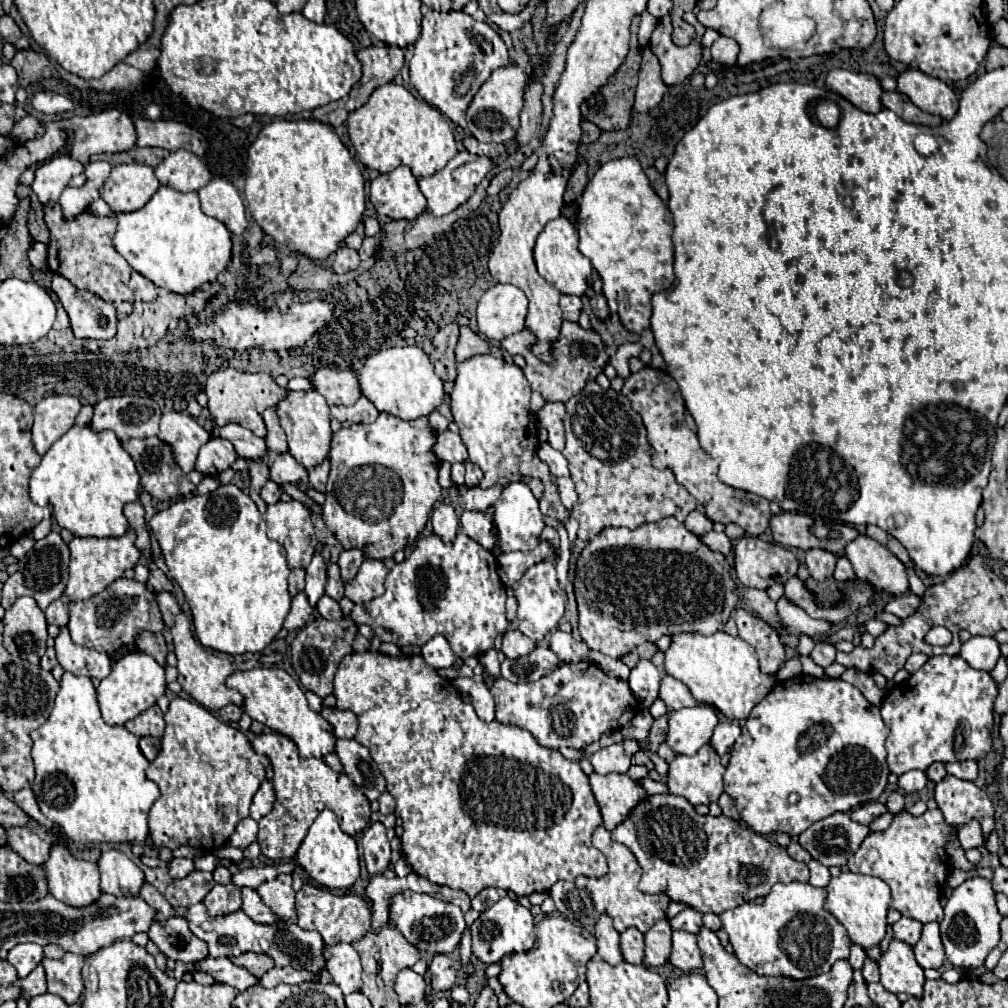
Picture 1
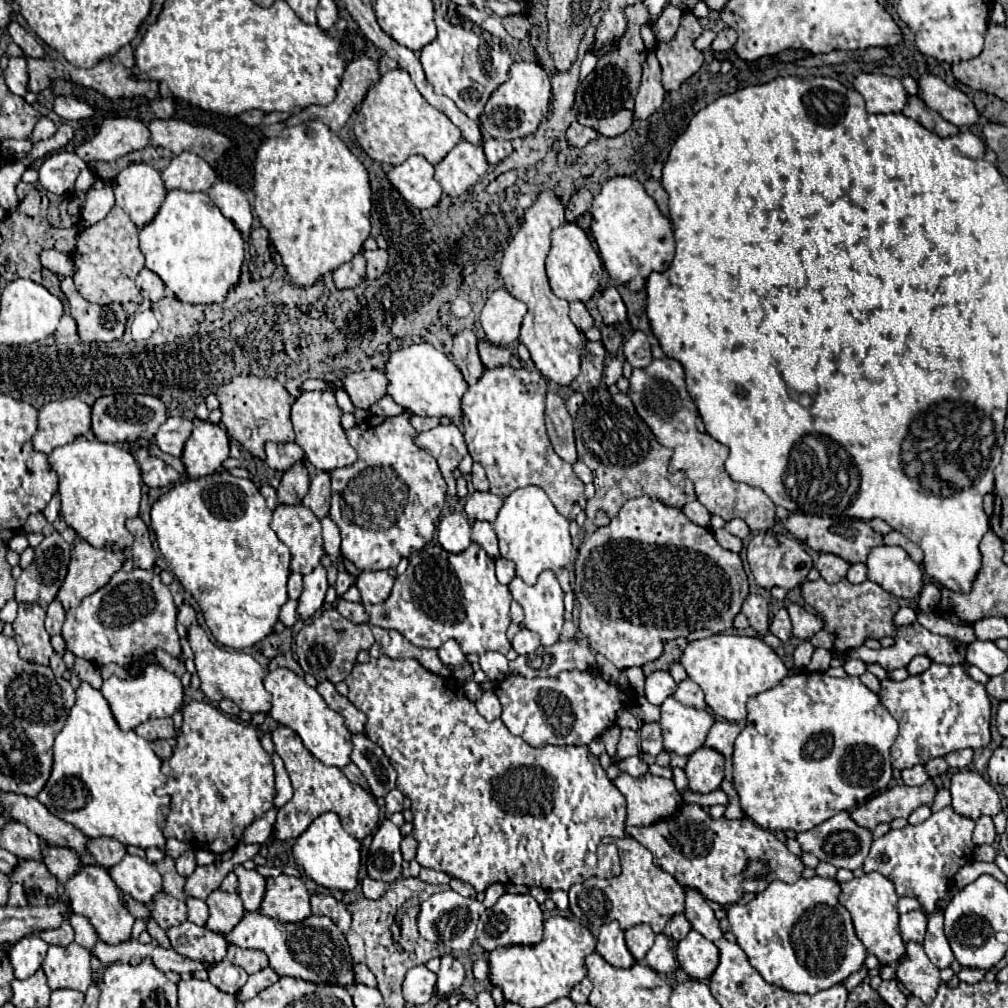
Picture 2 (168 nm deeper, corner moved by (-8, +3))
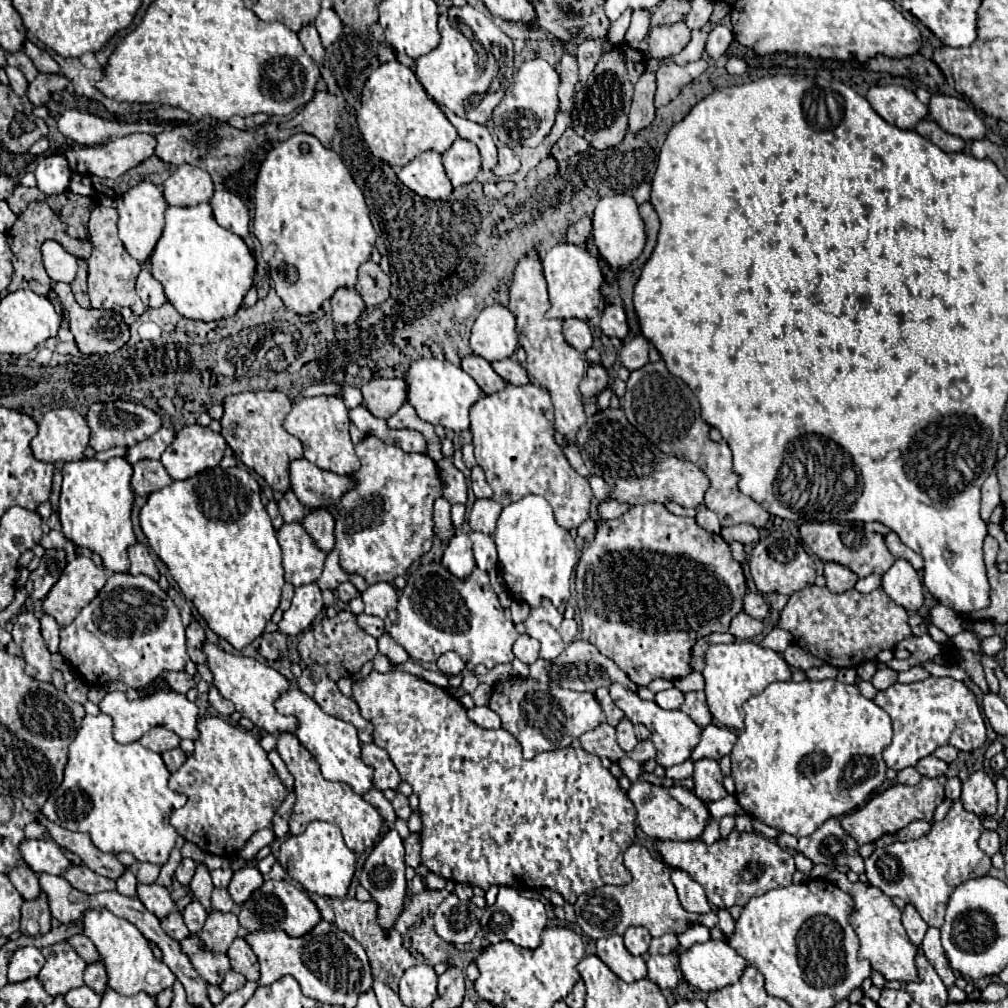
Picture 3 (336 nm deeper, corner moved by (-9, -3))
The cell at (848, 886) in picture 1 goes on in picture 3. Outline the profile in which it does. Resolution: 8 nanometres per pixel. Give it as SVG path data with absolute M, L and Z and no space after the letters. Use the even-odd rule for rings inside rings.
M832 871L828 877L842 891L846 891L854 901L854 907L850 913L850 925L860 937L860 957L868 959L872 963L872 969L880 971L888 981L896 979L896 981L908 983L918 979L916 965L914 965L914 955L918 949L908 941L908 935L900 923L900 909L892 903L892 899L870 883L860 883L860 881L850 883L844 873Z

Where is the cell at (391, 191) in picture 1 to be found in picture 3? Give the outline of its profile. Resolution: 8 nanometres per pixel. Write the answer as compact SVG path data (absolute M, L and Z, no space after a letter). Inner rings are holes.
M424 151L422 155L414 157L406 167L398 171L398 179L410 191L430 201L444 201L452 193L450 179L442 167L442 155L434 151Z

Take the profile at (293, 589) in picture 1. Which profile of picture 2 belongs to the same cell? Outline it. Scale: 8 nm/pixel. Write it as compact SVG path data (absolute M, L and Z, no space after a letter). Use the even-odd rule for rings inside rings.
M299 573L289 575L289 599L299 599L303 589L303 577Z

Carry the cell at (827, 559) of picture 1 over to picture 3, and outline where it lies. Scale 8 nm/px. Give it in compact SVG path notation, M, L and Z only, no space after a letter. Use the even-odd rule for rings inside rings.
M824 563L824 577L826 577L826 587L834 593L844 593L852 589L854 583L858 581L856 573L838 563Z

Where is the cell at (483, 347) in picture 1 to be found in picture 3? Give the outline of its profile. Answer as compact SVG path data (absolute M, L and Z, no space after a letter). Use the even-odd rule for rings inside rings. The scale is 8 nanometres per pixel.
M512 357L494 361L494 363L490 363L490 365L492 365L492 369L494 369L506 383L514 383L514 385L524 385L524 383L528 383L528 375L526 375L524 367L522 367L516 359L512 359Z

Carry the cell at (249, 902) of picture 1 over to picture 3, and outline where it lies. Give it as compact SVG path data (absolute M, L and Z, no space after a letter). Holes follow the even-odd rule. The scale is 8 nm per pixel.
M244 867L244 869L238 869L238 871L234 873L234 877L232 877L230 885L228 885L228 891L230 891L234 903L236 903L238 907L242 907L242 905L250 899L250 895L252 895L258 887L262 887L262 883L264 883L264 877L262 877L262 873L260 873L258 869L254 869L254 867Z

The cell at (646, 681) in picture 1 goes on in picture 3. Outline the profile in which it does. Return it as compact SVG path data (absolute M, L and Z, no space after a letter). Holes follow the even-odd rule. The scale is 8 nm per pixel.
M676 687L666 689L666 691L658 691L654 697L656 705L660 705L662 709L678 709L682 705L682 699L684 699L684 693L678 691Z

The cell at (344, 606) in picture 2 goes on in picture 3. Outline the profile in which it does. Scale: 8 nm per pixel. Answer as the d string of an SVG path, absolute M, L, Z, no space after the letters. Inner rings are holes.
M360 613L360 615L356 615L356 621L358 621L358 625L360 625L366 633L370 633L372 637L380 637L380 635L384 633L384 621L378 619L378 617L374 617L374 615Z

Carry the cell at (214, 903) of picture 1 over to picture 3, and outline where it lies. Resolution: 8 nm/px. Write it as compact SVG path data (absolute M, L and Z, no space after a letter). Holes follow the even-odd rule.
M210 911L206 923L200 931L200 939L208 949L226 953L228 947L232 945L232 941L238 937L238 931L240 931L240 923L238 923L236 913Z

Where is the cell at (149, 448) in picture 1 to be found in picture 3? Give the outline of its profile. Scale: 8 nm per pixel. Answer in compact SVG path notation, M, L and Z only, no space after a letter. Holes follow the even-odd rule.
M142 459L142 461L134 463L132 467L134 467L132 489L136 495L150 495L172 483L172 477L168 475L168 471L164 469L164 465L160 461Z

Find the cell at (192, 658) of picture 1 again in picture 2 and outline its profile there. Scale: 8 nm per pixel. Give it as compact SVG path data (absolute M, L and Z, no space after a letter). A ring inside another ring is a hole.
M195 623L189 627L189 645L195 653L195 667L197 667L197 675L201 679L201 691L213 699L213 701L221 701L223 697L229 697L231 701L235 701L243 711L253 713L265 713L269 715L269 705L271 705L271 697L263 687L263 679L267 675L267 669L261 667L251 655L243 653L243 651L227 651L223 647L217 647L207 633Z

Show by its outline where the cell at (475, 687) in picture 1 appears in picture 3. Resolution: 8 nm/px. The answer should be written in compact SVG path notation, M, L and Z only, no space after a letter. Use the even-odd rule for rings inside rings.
M472 707L472 709L468 709L468 717L476 723L476 725L480 725L480 727L484 727L484 729L498 729L500 727L500 717L498 717L498 713L496 711L492 711L490 707Z

